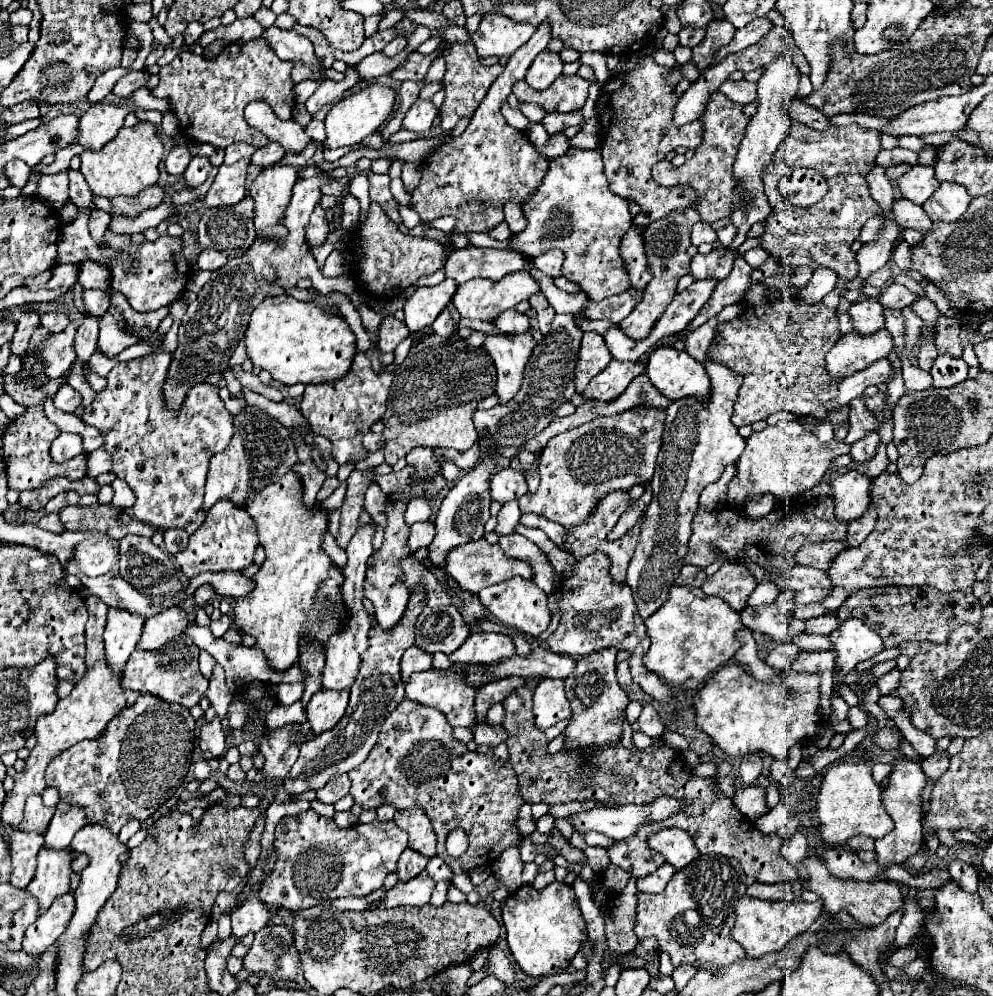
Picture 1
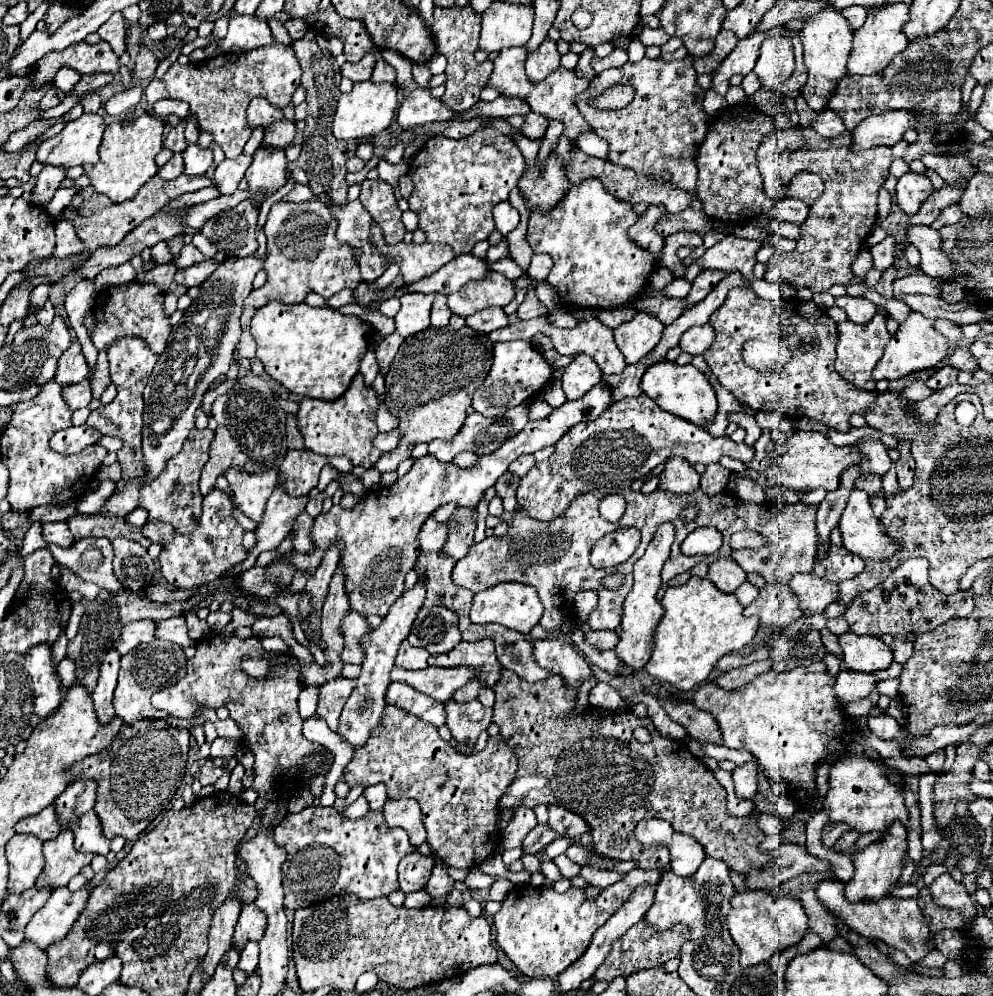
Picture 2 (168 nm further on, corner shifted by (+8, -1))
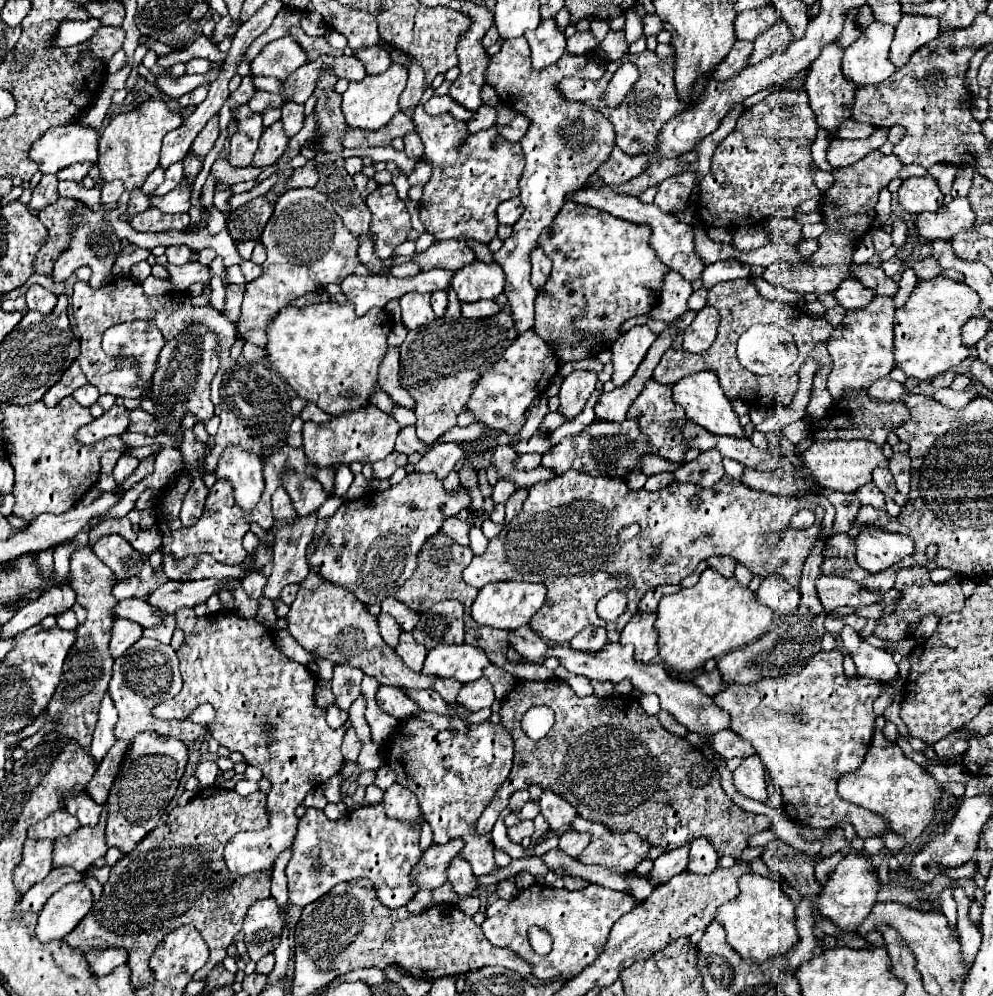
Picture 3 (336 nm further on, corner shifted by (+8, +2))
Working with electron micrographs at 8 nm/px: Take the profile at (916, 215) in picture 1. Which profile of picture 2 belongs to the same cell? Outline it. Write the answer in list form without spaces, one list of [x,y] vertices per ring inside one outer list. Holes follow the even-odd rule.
[[[915,225],[915,227],[909,227],[907,237],[921,251],[919,267],[923,273],[927,273],[931,277],[939,277],[943,281],[959,277],[959,275],[969,275],[969,273],[953,269],[953,261],[947,259],[947,255],[943,255],[943,251],[941,251],[941,235],[935,229]]]

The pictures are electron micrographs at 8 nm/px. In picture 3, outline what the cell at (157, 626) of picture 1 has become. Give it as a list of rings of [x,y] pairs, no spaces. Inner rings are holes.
[[[117,618],[117,620],[115,620],[113,634],[111,634],[111,644],[109,644],[111,656],[113,656],[113,658],[121,656],[121,654],[123,654],[129,646],[133,646],[141,636],[143,636],[143,626],[135,624],[133,620]]]

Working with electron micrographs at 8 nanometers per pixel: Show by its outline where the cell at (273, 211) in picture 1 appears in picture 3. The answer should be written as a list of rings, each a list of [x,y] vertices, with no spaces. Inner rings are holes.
[[[281,122],[271,124],[261,134],[259,150],[255,152],[255,158],[253,158],[251,166],[259,168],[259,170],[267,170],[269,166],[277,164],[277,160],[287,150],[287,142],[289,142],[289,138],[283,134],[283,124]]]

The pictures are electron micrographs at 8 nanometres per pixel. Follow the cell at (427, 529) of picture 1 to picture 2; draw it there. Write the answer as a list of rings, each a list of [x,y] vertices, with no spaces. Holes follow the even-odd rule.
[[[429,519],[419,531],[421,551],[439,551],[447,543],[447,523]]]

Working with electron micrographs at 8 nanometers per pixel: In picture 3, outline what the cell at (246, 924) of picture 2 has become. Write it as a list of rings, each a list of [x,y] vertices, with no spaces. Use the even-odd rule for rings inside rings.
[[[273,898],[257,900],[245,914],[243,922],[243,942],[247,946],[249,958],[259,960],[261,956],[273,952],[279,944],[283,922],[279,908]]]

